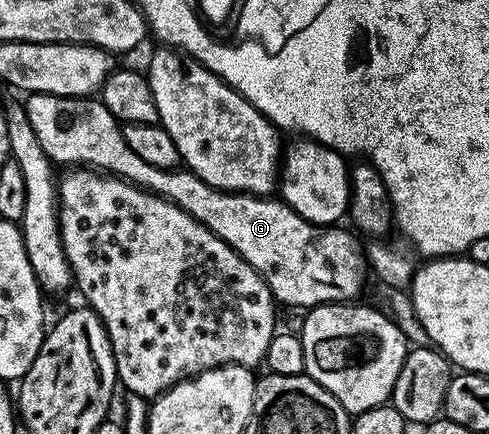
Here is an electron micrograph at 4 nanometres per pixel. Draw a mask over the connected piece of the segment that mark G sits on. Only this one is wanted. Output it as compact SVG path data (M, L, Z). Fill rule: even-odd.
M29 94L26 99L23 105L31 120L31 128L35 128L35 136L39 136L43 152L54 163L62 162L65 168L92 168L98 172L111 174L132 182L133 185L148 190L151 194L174 202L179 208L183 208L183 212L199 220L199 224L215 232L219 240L231 244L231 248L235 248L235 252L239 252L239 256L243 256L243 260L247 260L251 268L258 270L264 276L278 303L286 302L289 306L312 308L322 304L349 304L360 299L357 297L365 286L367 254L363 246L361 250L360 244L347 231L340 230L342 228L340 225L319 226L315 222L309 222L294 212L284 200L278 200L273 196L232 194L226 190L216 190L203 180L199 180L199 176L195 176L188 168L164 170L147 164L147 160L135 156L135 152L127 148L122 123L118 122L117 117L96 97L68 98L54 94Z

